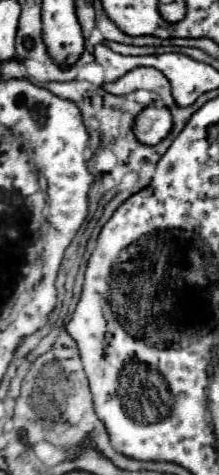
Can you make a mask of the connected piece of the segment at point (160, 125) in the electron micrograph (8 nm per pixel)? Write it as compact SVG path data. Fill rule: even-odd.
M152 103L146 109L142 109L140 115L136 117L134 135L138 141L146 145L160 143L170 131L172 131L172 115L168 107L160 107Z

